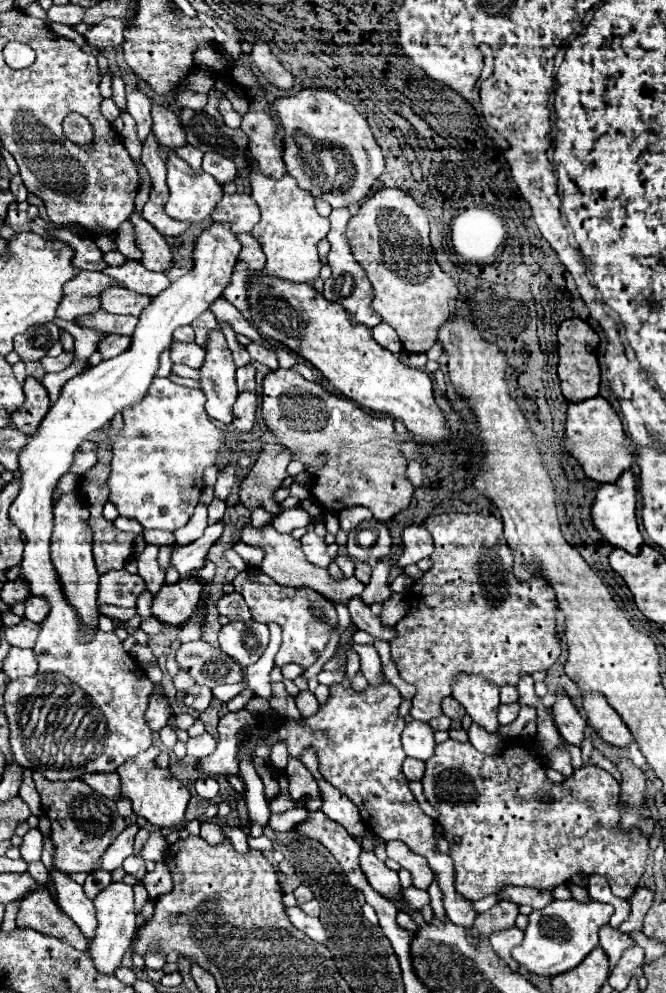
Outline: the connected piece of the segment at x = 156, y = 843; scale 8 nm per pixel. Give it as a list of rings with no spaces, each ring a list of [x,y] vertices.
[[[156,830],[156,832],[150,834],[150,838],[148,838],[148,842],[146,842],[144,850],[142,850],[142,858],[144,858],[144,860],[158,862],[158,860],[164,858],[164,850],[166,850],[166,848],[168,848],[166,838],[162,836],[160,830]]]

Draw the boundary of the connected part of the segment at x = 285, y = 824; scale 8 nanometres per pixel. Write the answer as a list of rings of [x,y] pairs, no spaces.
[[[298,808],[298,810],[292,810],[292,812],[284,812],[280,816],[270,816],[268,826],[274,830],[274,832],[288,832],[290,828],[294,828],[294,824],[298,824],[300,820],[304,820],[308,812],[304,808]]]

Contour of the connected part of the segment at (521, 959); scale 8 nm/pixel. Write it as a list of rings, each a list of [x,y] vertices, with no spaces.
[[[570,898],[566,902],[550,902],[540,910],[532,910],[528,916],[528,928],[524,930],[524,942],[512,950],[514,960],[522,970],[530,970],[540,976],[556,976],[574,966],[578,966],[596,946],[598,932],[608,924],[614,908],[604,902],[588,898],[588,902],[578,902]]]

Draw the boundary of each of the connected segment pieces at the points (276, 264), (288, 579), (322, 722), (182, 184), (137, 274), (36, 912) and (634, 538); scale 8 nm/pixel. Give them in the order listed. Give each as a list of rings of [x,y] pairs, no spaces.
[[[246,152],[246,160],[250,160],[250,184],[252,198],[260,208],[260,222],[254,226],[252,236],[260,242],[266,254],[266,274],[280,280],[290,282],[312,282],[320,276],[322,262],[316,252],[318,240],[328,234],[328,218],[322,218],[314,208],[314,198],[310,192],[298,188],[292,176],[284,176],[280,180],[268,180],[260,168],[256,166],[254,156]]]
[[[246,524],[240,532],[240,540],[252,548],[264,550],[264,560],[260,564],[260,570],[268,574],[274,582],[284,586],[310,586],[328,600],[334,602],[346,602],[352,596],[360,596],[364,590],[364,584],[358,578],[344,578],[344,580],[332,580],[326,568],[312,566],[308,560],[304,560],[304,554],[300,552],[300,542],[294,540],[290,534],[280,534],[274,530],[272,524],[266,524],[264,528],[254,528],[252,524]]]
[[[388,682],[382,688],[368,686],[362,694],[338,684],[330,688],[330,698],[320,706],[316,716],[304,718],[302,722],[286,720],[286,724],[280,724],[270,732],[268,742],[288,742],[288,754],[296,758],[306,746],[314,746],[320,756],[320,774],[358,806],[366,826],[372,828],[382,840],[402,840],[412,848],[412,852],[422,854],[428,860],[444,892],[444,910],[448,918],[470,930],[476,916],[472,902],[456,894],[452,858],[434,850],[434,820],[420,810],[402,772],[406,752],[402,748],[400,734],[406,722],[398,716],[400,702],[400,692]]]
[[[168,160],[168,188],[170,198],[166,214],[172,220],[208,220],[216,204],[224,196],[222,186],[206,172],[192,172],[184,160]]]
[[[126,260],[122,266],[108,266],[102,270],[108,278],[120,282],[124,288],[134,290],[138,294],[146,294],[150,298],[158,296],[164,288],[170,286],[170,280],[166,278],[164,272],[152,272],[146,270],[140,262],[136,260]]]
[[[48,888],[34,890],[22,900],[16,916],[16,926],[32,928],[40,934],[60,938],[76,950],[88,948],[88,938],[84,938],[80,928],[76,928],[76,922],[68,918],[68,914],[56,908],[56,900],[52,898]]]
[[[630,470],[622,472],[620,478],[614,484],[600,484],[596,490],[596,498],[592,504],[592,524],[594,528],[602,534],[604,540],[608,540],[612,546],[622,548],[630,554],[636,554],[640,550],[642,534],[638,530],[636,522],[636,486],[634,486],[634,476]]]

